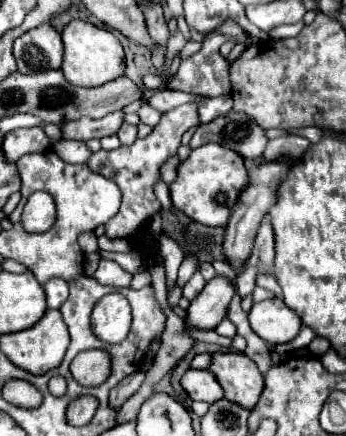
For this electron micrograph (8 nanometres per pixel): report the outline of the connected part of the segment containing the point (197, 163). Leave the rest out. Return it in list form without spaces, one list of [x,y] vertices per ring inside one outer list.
[[[207,143],[193,149],[189,157],[177,165],[177,177],[169,185],[169,191],[173,207],[185,213],[191,221],[207,227],[225,227],[229,211],[245,185],[247,185],[245,161],[227,147]]]

